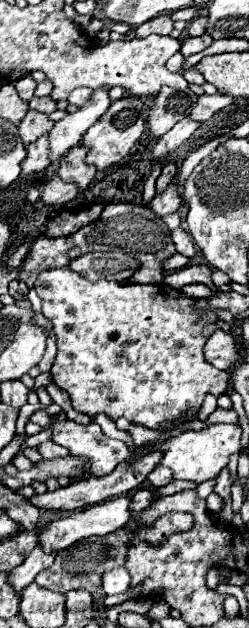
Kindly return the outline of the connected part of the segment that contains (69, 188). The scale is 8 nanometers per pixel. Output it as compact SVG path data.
M54 176L46 182L44 192L42 192L42 200L48 206L64 206L68 202L72 202L78 194L78 186L72 182L64 182L60 176Z

